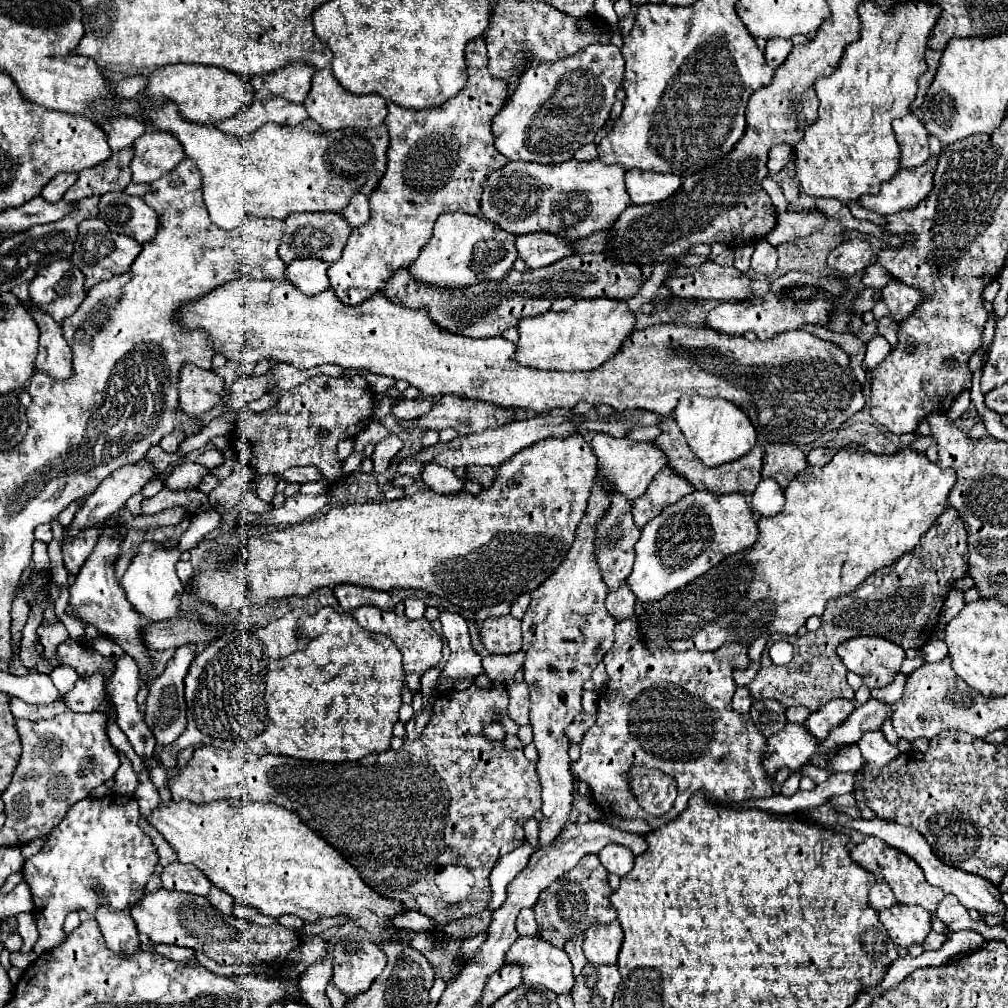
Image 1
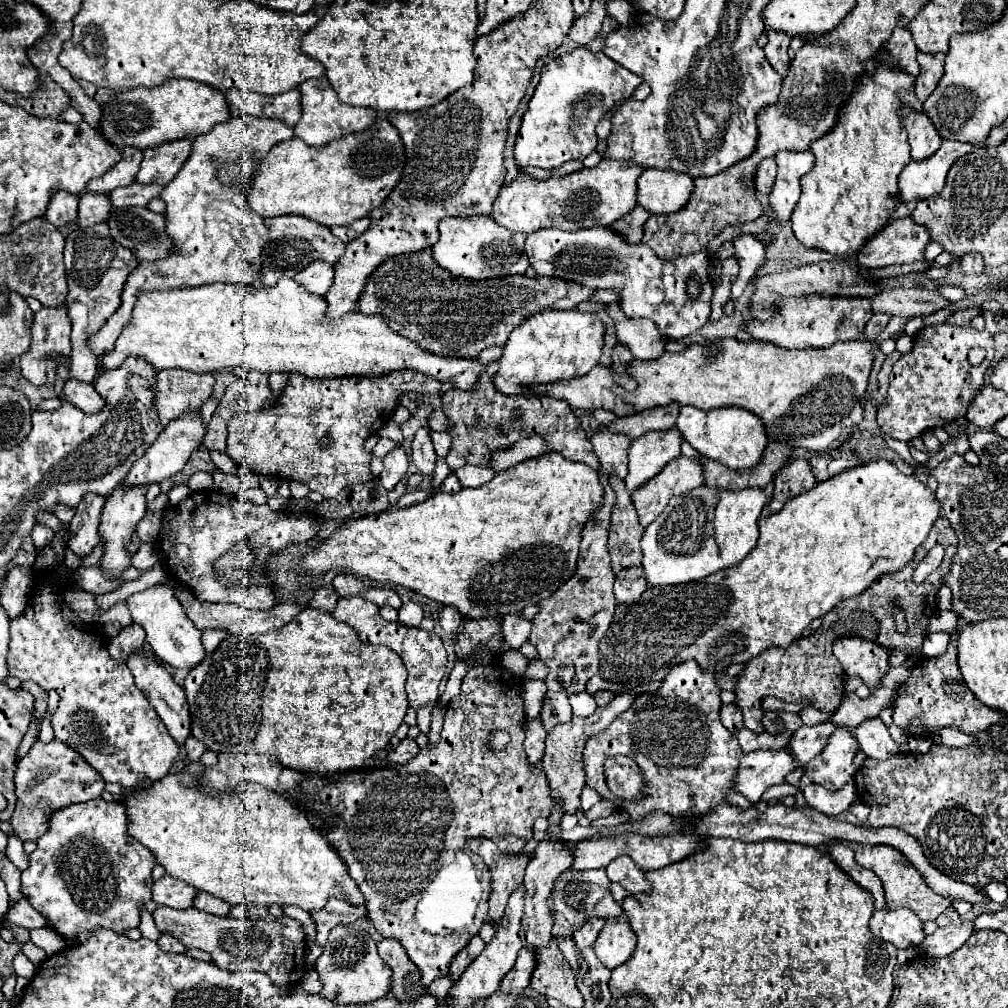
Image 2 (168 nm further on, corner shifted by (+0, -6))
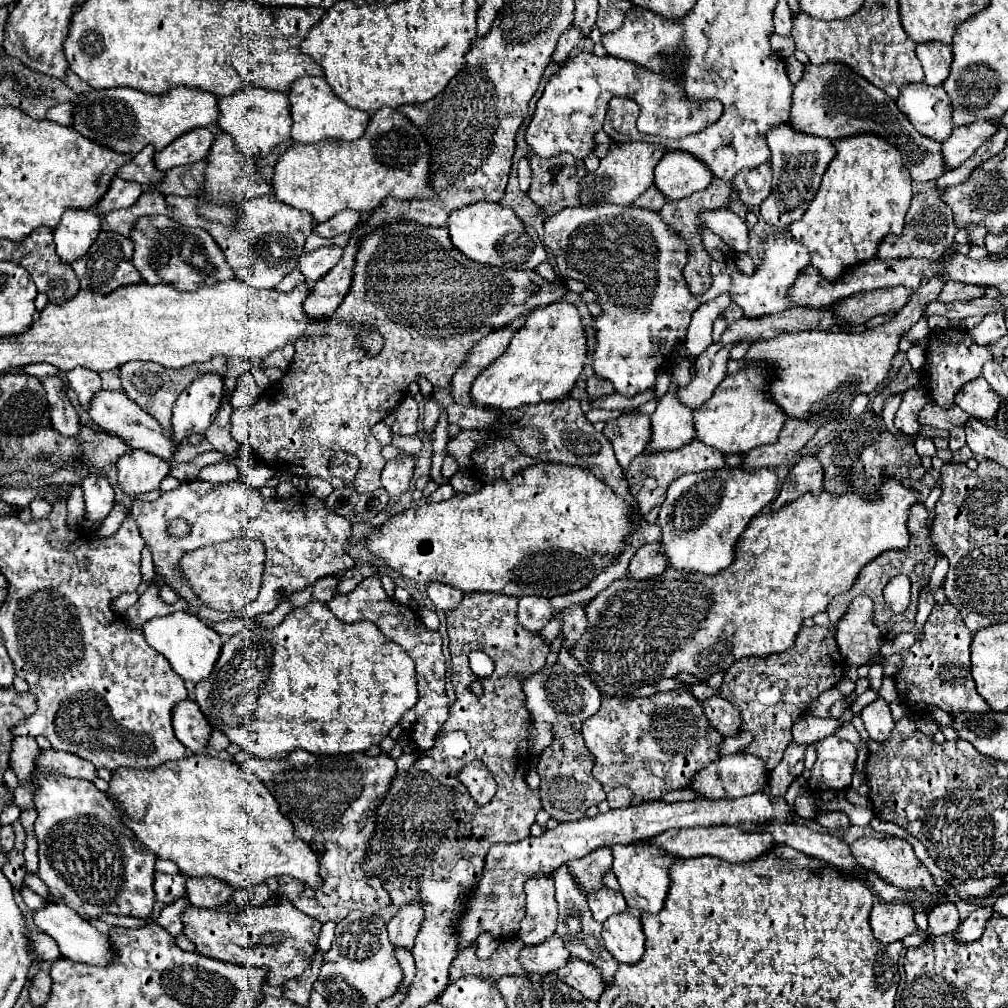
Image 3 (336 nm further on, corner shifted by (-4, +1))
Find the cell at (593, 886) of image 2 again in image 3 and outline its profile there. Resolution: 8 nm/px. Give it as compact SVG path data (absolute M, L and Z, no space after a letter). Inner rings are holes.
M593 850L593 854L587 854L577 862L567 862L567 866L577 884L581 886L581 890L589 894L603 886L601 878L607 870L611 870L611 862L611 850Z

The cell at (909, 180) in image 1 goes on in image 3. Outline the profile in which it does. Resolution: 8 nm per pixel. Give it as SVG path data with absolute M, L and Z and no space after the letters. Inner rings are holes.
M973 122L973 126L953 128L951 136L943 142L943 158L949 170L961 166L973 152L997 132L997 122Z

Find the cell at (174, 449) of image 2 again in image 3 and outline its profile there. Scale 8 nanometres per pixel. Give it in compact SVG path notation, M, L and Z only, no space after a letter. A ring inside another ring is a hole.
M203 374L193 382L173 406L173 440L181 444L181 438L193 432L205 432L217 416L223 390L223 376Z

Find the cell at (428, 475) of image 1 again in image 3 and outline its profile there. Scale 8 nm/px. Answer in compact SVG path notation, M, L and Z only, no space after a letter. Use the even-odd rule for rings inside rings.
M429 398L423 406L423 428L429 436L433 434L437 420L439 420L439 404L433 398Z

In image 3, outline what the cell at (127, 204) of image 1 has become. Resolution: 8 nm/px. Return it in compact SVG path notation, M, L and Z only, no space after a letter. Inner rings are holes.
M147 216L147 218L139 218L137 226L133 228L131 240L135 244L133 266L141 272L147 284L165 282L177 290L191 292L199 288L201 284L211 286L211 284L227 282L235 278L233 268L225 262L221 248L203 228L185 228L167 216ZM161 252L169 252L169 260L165 264L159 262L157 258Z

